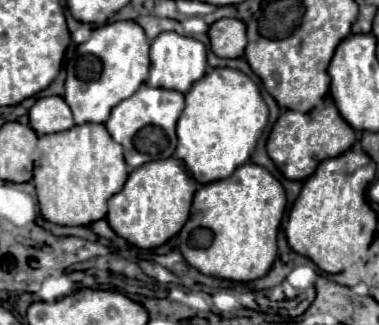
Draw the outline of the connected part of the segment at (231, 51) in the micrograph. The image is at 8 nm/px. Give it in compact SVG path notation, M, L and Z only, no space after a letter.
M220 19L214 25L210 25L208 31L210 37L210 49L218 57L236 59L244 55L246 49L246 27L240 19Z

